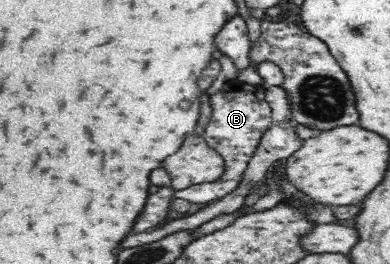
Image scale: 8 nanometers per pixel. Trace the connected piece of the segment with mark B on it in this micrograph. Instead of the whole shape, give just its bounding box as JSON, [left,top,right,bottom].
[174,79,272,204]

